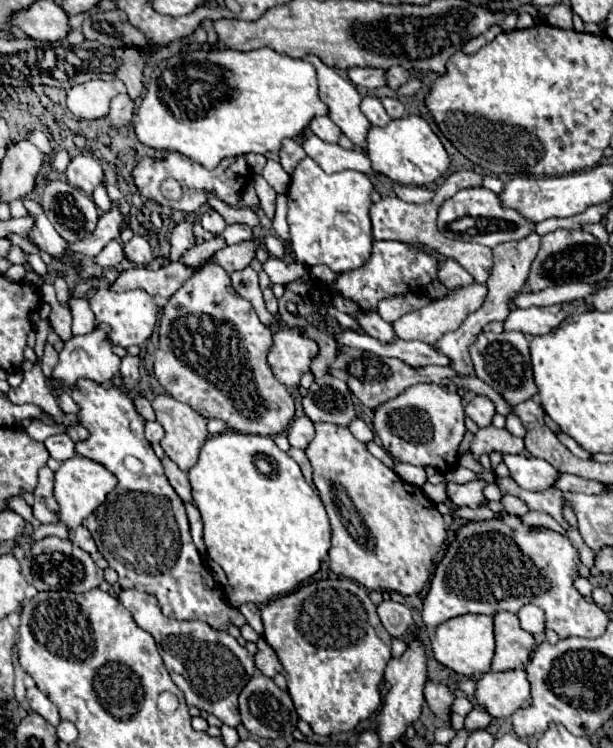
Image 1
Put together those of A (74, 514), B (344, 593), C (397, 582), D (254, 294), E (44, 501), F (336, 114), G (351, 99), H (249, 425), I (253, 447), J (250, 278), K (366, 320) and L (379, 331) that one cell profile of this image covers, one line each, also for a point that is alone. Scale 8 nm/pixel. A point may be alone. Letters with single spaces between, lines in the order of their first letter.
A
B
C
D J
E
F G
H
I
K L

